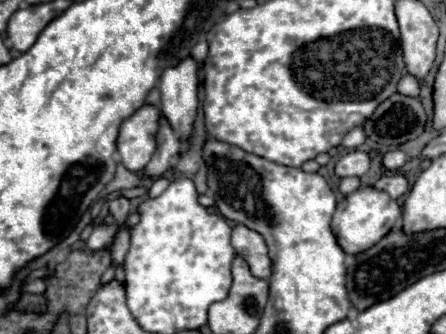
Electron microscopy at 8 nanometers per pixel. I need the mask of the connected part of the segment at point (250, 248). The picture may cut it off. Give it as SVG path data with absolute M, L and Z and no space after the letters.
M236 226L232 230L232 246L234 246L236 254L248 262L250 272L256 278L262 278L262 280L270 278L272 264L268 258L266 244L258 232L254 232L246 226Z

